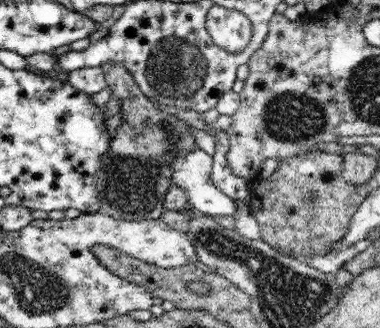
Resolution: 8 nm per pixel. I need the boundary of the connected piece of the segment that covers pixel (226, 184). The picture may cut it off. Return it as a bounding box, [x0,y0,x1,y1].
[211,129,253,203]

